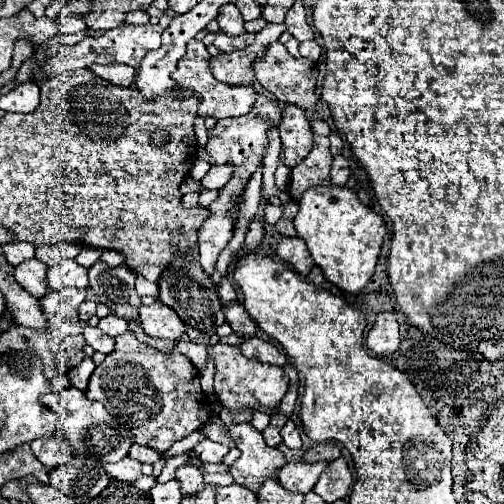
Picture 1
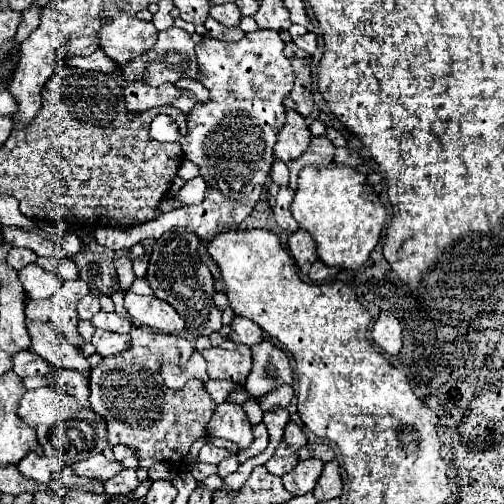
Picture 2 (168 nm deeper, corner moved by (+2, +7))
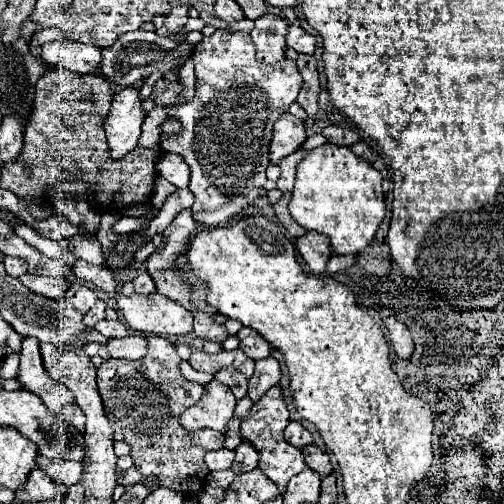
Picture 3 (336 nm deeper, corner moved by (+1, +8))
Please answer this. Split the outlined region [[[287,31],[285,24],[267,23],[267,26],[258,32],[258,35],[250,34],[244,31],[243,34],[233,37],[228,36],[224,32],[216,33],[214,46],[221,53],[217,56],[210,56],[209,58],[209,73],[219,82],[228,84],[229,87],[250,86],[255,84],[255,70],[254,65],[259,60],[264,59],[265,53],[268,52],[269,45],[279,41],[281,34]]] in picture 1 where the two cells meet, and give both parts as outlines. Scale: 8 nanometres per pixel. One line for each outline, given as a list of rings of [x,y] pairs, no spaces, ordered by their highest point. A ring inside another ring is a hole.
[[[267,23],[258,32],[254,42],[246,48],[229,53],[220,53],[209,58],[209,73],[219,82],[229,87],[250,86],[255,84],[254,65],[264,59],[269,45],[279,41],[281,34],[287,31],[285,24]]]
[[[244,31],[243,34],[236,37],[228,36],[224,32],[219,32],[216,33],[213,44],[221,53],[234,52],[235,50],[240,51],[250,46],[254,42],[255,36],[255,34],[250,34],[247,31]]]

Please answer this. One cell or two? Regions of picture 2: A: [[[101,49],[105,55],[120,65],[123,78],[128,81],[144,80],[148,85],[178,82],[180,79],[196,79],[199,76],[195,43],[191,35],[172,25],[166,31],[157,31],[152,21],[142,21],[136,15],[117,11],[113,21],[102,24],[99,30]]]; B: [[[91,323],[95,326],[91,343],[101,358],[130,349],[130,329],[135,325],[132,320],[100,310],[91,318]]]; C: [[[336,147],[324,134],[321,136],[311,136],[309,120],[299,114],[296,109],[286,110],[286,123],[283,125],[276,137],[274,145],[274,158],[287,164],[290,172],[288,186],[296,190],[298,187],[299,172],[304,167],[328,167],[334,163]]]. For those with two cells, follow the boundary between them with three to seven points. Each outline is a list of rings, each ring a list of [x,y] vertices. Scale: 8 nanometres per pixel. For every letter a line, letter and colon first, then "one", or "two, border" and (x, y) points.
A: two, border (157, 31), (157, 38), (152, 48), (120, 66)
B: two, border (95, 330), (100, 328), (102, 330), (129, 334)
C: two, border (312, 136), (306, 148), (298, 156), (285, 163)

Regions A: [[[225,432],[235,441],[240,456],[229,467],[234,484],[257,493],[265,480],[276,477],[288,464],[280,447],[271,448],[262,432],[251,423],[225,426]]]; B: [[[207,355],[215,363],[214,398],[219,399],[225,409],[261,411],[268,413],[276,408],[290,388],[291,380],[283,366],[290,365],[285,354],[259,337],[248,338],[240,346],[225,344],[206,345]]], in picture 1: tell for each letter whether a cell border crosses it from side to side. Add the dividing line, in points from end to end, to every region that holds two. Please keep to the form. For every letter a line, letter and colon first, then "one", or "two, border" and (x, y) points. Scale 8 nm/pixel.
A: one
B: two, border (239, 346), (240, 351), (247, 357), (282, 367)

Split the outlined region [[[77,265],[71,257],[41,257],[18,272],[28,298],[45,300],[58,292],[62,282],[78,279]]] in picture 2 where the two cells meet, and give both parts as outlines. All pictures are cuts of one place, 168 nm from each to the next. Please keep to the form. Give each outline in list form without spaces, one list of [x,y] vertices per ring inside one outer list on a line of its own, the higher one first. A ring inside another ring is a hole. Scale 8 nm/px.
[[[37,257],[37,265],[42,269],[55,274],[62,282],[78,279],[79,272],[77,265],[72,261],[71,257],[56,258],[56,257]]]
[[[37,262],[30,263],[18,272],[19,281],[25,288],[28,298],[33,300],[45,300],[58,292],[62,281],[55,274],[47,272],[37,265]]]

